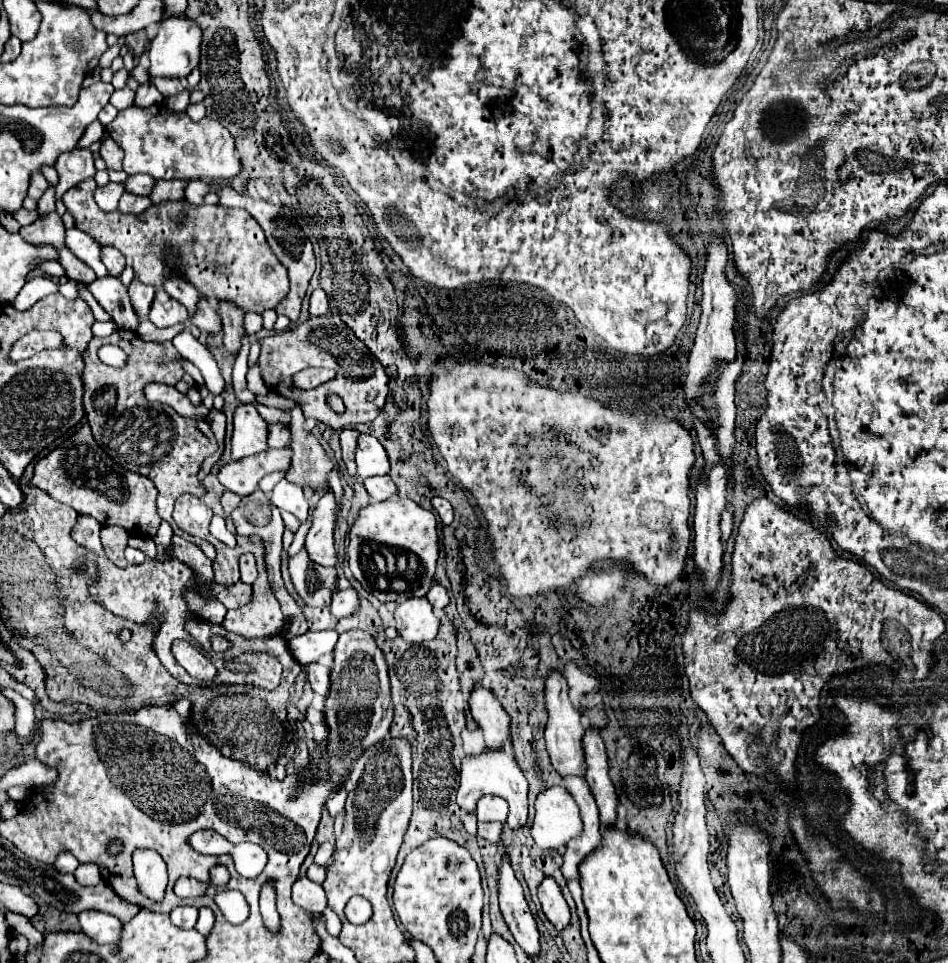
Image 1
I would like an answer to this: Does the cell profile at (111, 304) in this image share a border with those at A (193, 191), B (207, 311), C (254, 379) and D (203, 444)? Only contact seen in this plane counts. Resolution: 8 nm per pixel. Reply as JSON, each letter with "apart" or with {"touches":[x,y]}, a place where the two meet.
{"A":"apart","B":"apart","C":"apart","D":{"touches":[126,328]}}

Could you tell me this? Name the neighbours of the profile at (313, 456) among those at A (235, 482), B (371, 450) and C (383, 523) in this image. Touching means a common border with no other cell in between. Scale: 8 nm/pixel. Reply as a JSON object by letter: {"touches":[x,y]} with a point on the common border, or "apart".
{"A":{"touches":[291,459]},"B":"apart","C":"apart"}

